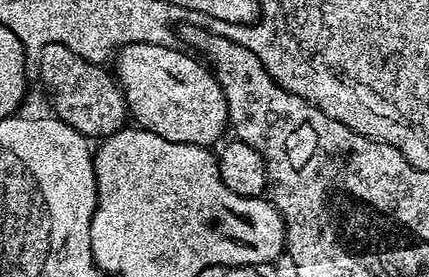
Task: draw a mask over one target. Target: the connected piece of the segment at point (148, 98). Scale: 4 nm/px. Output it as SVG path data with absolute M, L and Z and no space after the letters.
M127 44L115 53L114 75L124 91L124 101L128 104L131 119L144 131L158 134L158 138L166 138L166 142L212 146L223 134L224 128L226 132L229 127L228 106L215 75L195 55L192 56L167 44Z

